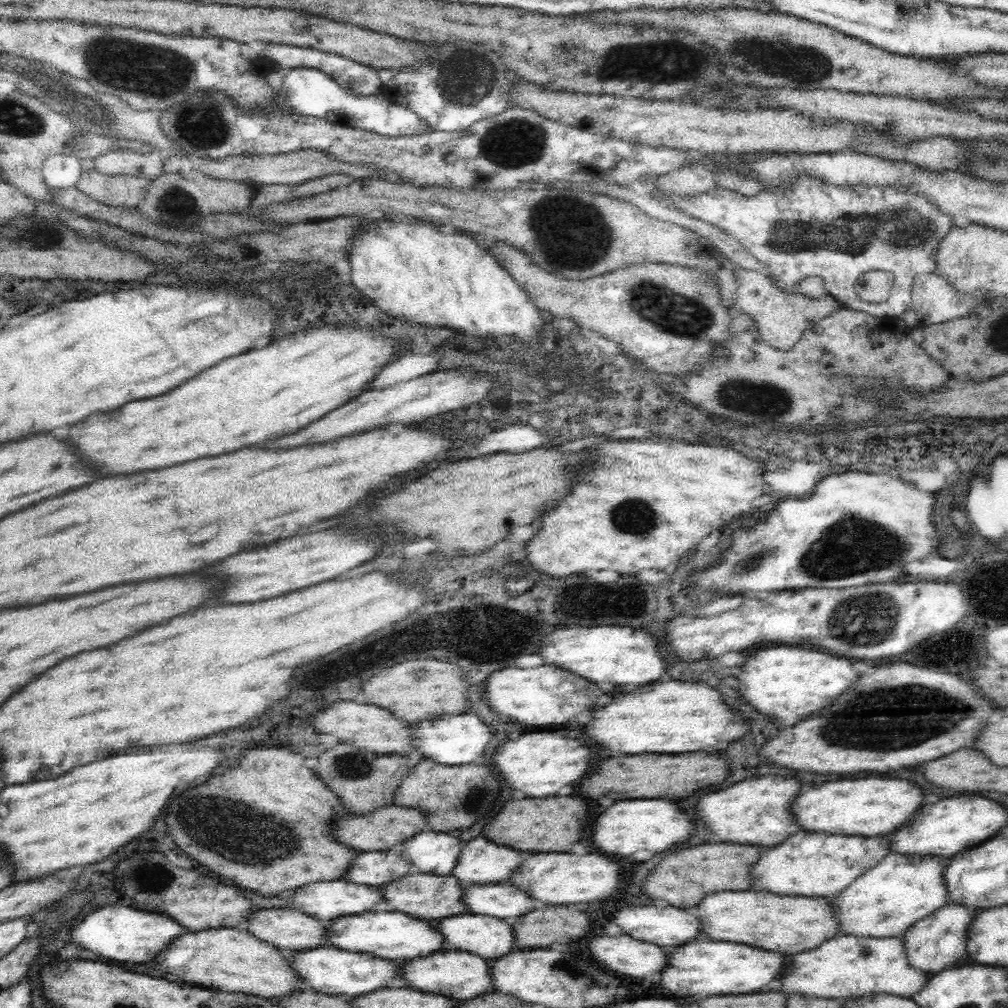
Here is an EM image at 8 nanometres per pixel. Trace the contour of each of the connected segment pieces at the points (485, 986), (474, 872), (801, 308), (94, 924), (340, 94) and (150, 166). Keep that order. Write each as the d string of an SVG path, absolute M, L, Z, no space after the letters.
M444 949L423 957L416 957L398 962L399 978L406 982L406 986L418 992L439 994L446 998L456 999L458 1002L469 998L494 993L489 975L489 961L469 952Z
M480 835L461 844L450 874L459 882L468 884L503 884L505 878L511 873L510 870L514 870L521 860L514 850L490 843Z
M740 265L733 268L732 276L735 280L736 296L732 298L732 313L735 315L749 315L756 324L757 332L766 344L781 351L790 350L803 332L812 329L818 322L833 312L839 312L842 305L832 296L826 299L812 299L795 293L782 293L771 280L760 271L744 269Z
M102 904L88 912L84 919L72 926L70 940L84 950L90 950L94 954L122 960L122 962L145 963L158 952L170 939L186 932L177 922L170 921L166 917L144 914L126 906L112 906Z
M293 68L283 77L282 93L288 106L297 114L326 119L334 124L372 131L387 137L423 135L433 131L430 123L410 108L393 103L384 94L378 96L352 96L346 94L329 75L315 68Z
M124 149L107 151L93 158L93 162L93 170L106 176L128 175L153 181L165 173L164 158L155 149L150 154L138 154Z

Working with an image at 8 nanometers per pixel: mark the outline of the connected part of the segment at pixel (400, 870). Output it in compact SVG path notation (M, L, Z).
M359 851L350 866L341 874L341 879L352 884L378 888L382 883L393 881L412 872L411 864L395 851Z

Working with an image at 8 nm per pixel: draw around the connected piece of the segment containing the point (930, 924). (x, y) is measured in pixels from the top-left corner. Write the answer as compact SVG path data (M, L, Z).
M947 904L933 914L917 920L901 938L908 964L914 970L921 970L930 976L942 972L944 966L954 964L965 952L967 926L972 916L974 916L972 910Z

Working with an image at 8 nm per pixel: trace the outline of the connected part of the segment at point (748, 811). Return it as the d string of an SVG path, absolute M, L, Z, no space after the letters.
M764 776L764 778L748 778L748 780L744 780L744 782L738 782L738 784L734 784L734 786L730 786L730 788L726 788L726 790L716 790L716 792L708 792L708 794L704 794L700 800L698 800L698 804L696 804L696 816L698 816L698 820L712 832L712 834L716 834L716 836L720 836L720 840L722 842L728 842L728 838L730 838L730 842L732 844L750 844L750 846L776 846L778 842L784 842L790 834L794 834L796 830L799 830L798 825L794 818L790 818L790 810L788 810L788 806L790 806L790 802L792 802L792 798L796 798L796 794L798 794L798 782L796 780L792 780L792 778L780 778L780 776Z

